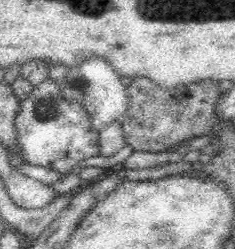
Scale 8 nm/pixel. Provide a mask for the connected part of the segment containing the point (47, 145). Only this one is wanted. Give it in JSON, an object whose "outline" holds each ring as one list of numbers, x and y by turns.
{"outline":[[46,78,33,86,16,112,16,140,28,164,45,166,61,174,76,164,99,154,99,132,91,125,87,112,75,100,64,100,59,84]]}

